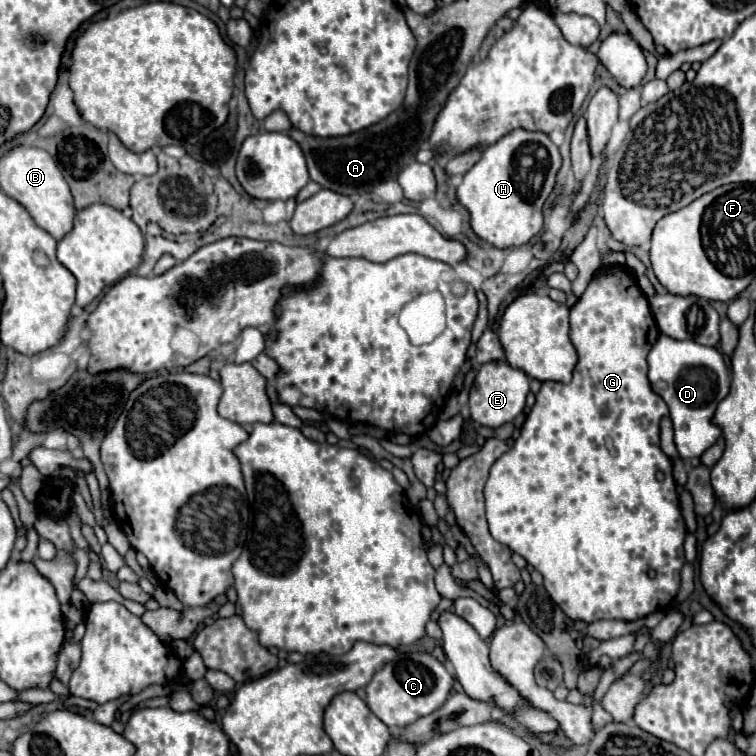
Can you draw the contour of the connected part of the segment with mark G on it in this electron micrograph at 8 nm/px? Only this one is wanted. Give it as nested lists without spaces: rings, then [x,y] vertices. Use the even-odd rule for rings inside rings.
[[[606,267],[604,273],[594,277],[590,285],[586,287],[584,295],[578,299],[578,303],[570,309],[570,337],[578,353],[578,363],[572,373],[570,383],[558,383],[558,381],[544,381],[532,411],[526,417],[526,423],[520,431],[520,437],[514,441],[512,449],[504,453],[490,469],[490,477],[484,487],[486,497],[486,519],[490,525],[490,533],[496,541],[508,545],[514,553],[522,555],[536,571],[544,577],[544,589],[552,597],[554,603],[560,605],[564,615],[572,621],[584,621],[594,623],[600,619],[608,621],[638,621],[644,619],[650,613],[666,609],[672,599],[676,597],[680,589],[680,569],[684,565],[684,537],[686,537],[686,525],[680,513],[678,505],[678,493],[676,483],[672,477],[672,463],[670,457],[662,453],[660,449],[660,419],[668,415],[666,403],[650,389],[648,383],[648,351],[652,347],[650,341],[658,339],[658,327],[652,319],[652,311],[648,307],[648,299],[640,291],[634,273],[628,267]],[[654,569],[656,577],[650,579],[648,571]]]

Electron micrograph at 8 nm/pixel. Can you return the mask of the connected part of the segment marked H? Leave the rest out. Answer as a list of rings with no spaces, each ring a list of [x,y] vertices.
[[[512,131],[512,135],[506,135],[504,139],[500,139],[500,143],[494,143],[492,147],[486,147],[482,151],[480,161],[464,175],[464,181],[456,191],[456,199],[468,209],[470,227],[482,241],[490,243],[496,249],[520,247],[526,245],[536,233],[540,233],[544,225],[542,207],[556,187],[556,175],[560,167],[562,157],[548,135],[540,131]]]

